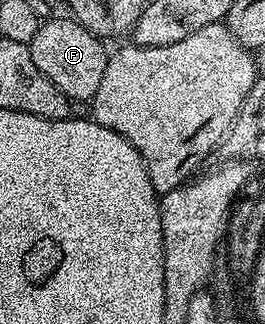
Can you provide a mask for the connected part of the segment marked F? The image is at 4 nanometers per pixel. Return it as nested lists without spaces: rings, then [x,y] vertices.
[[[51,16],[39,25],[36,36],[29,42],[32,61],[36,68],[60,88],[63,96],[73,101],[90,102],[96,96],[96,88],[100,88],[100,80],[104,76],[104,68],[108,50],[102,47],[103,39],[94,34],[72,16],[58,18]]]

